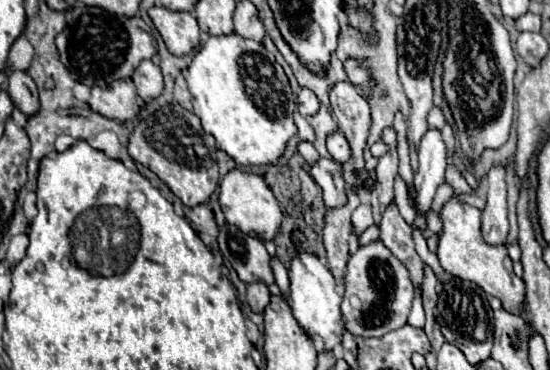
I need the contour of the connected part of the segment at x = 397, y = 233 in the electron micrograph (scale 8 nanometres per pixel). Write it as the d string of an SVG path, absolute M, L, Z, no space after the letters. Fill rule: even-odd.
M389 204L385 208L377 226L379 226L381 242L407 266L413 284L419 286L421 280L423 280L423 262L421 262L421 258L417 256L417 252L413 248L411 228L401 218L397 204Z

